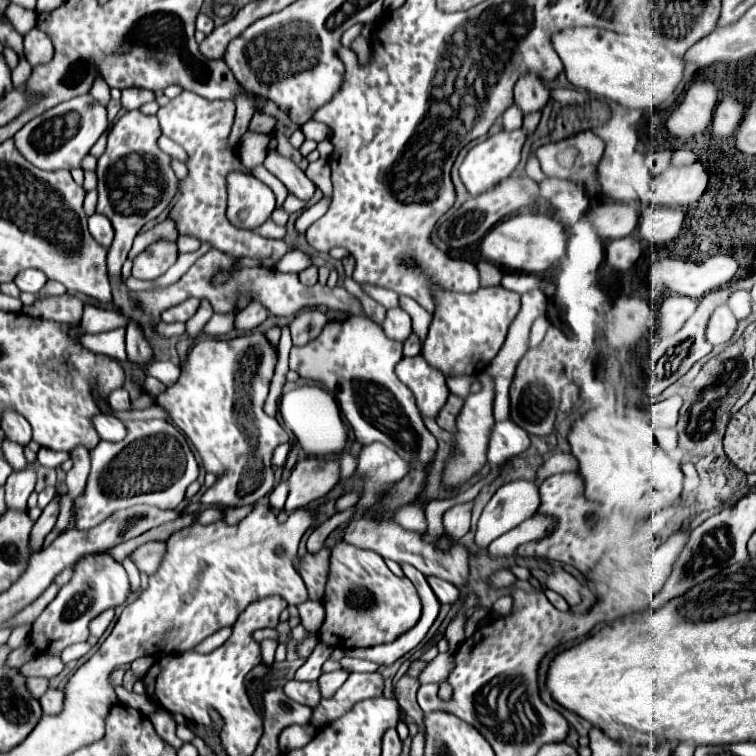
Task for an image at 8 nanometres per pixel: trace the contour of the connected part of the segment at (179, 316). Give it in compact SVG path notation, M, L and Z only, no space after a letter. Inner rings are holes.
M186 299L184 303L170 307L168 311L162 313L162 321L164 323L174 323L174 321L188 321L200 307L200 299Z

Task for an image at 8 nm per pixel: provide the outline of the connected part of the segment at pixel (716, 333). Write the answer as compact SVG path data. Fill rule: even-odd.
M720 305L708 319L706 339L712 345L724 345L726 341L730 341L734 329L736 329L736 317L728 309L728 305Z

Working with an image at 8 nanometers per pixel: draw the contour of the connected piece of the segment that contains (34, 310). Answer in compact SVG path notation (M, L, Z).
M74 295L46 297L46 299L38 299L32 307L24 307L22 313L38 319L50 319L50 321L72 325L72 323L80 323L84 305Z

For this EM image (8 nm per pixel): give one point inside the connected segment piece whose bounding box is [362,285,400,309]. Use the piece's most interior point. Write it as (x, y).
(387, 298)

